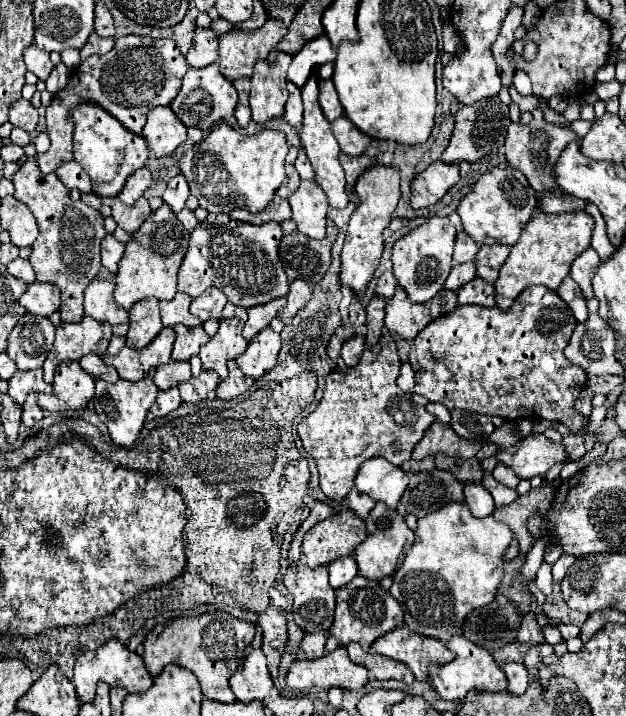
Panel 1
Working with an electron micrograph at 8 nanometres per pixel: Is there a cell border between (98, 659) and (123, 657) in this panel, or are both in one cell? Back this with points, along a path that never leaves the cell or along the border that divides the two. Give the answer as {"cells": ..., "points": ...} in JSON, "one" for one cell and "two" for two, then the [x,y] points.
{"cells":"one","points":[[109,661]]}

